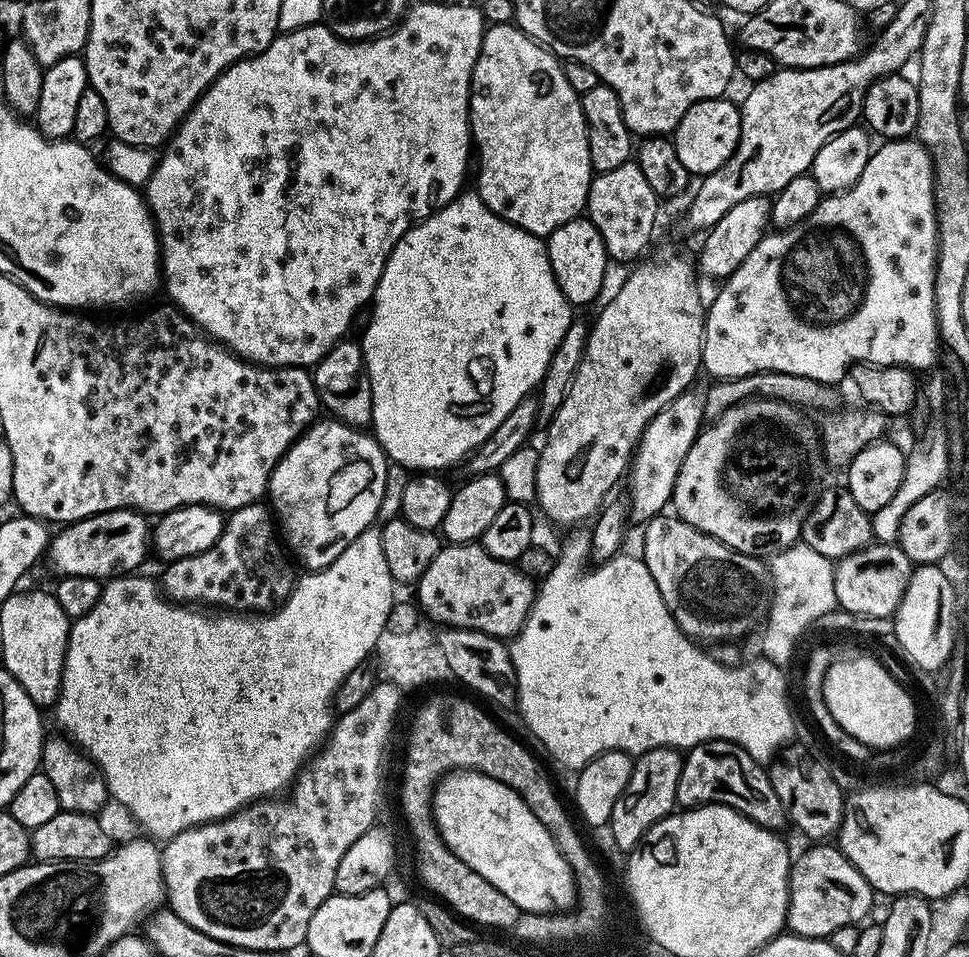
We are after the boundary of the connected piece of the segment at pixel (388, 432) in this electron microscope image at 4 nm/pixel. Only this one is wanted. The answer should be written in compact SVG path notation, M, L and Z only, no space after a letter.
M461 191L445 208L438 208L425 220L413 224L407 234L396 243L376 284L376 295L370 301L372 317L364 328L364 365L368 367L372 387L370 428L389 461L409 470L444 470L440 468L448 468L456 463L459 465L471 456L482 441L490 438L490 434L494 434L494 430L502 426L502 418L506 418L506 414L510 414L510 410L514 410L514 406L518 406L524 396L539 389L546 374L546 366L550 366L550 358L558 342L562 342L562 334L566 334L574 319L573 305L568 303L554 278L547 243L541 237L506 222L490 211L484 205L479 191L468 191Z

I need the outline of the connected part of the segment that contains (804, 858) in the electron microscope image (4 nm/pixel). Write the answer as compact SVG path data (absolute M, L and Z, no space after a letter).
M820 842L808 846L801 856L792 862L792 873L788 875L788 923L789 933L806 938L831 938L834 930L842 926L859 925L869 919L874 893L870 882L846 859L839 847Z

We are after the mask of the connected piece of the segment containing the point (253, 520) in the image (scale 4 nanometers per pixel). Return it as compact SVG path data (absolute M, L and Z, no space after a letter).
M257 502L235 509L235 511L227 517L224 529L222 530L222 538L218 538L218 542L214 542L214 546L210 546L210 550L206 550L202 554L194 554L190 558L171 561L171 563L165 567L168 569L165 570L164 577L159 577L158 580L165 597L171 600L173 604L182 604L185 606L211 606L216 610L235 610L241 614L267 614L273 611L277 606L284 604L286 598L292 595L292 587L296 585L298 572L295 572L295 570L292 569L293 561L290 559L289 553L286 551L281 537L278 535L278 524L274 519L273 513L269 511L265 505L264 509L262 505L263 503Z

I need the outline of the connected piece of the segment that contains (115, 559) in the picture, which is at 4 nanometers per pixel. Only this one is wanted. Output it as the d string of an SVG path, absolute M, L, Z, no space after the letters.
M119 508L113 512L103 512L77 524L61 527L60 532L51 537L46 553L60 576L94 576L104 582L109 578L126 576L150 556L150 520L145 513L131 508Z

